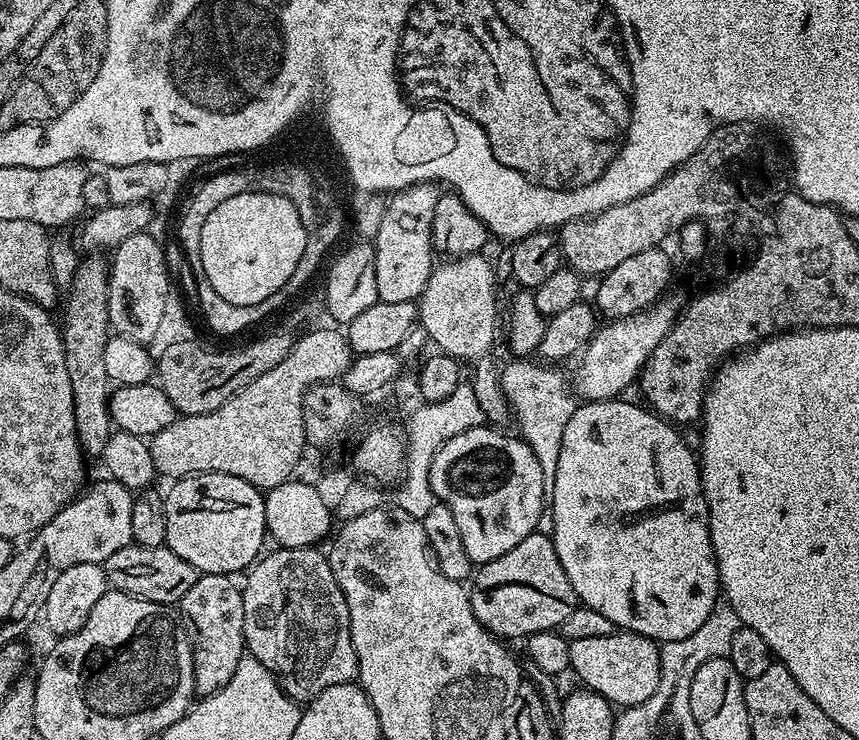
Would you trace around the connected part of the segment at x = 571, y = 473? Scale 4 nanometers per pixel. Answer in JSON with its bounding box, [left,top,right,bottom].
[550,398,722,642]

